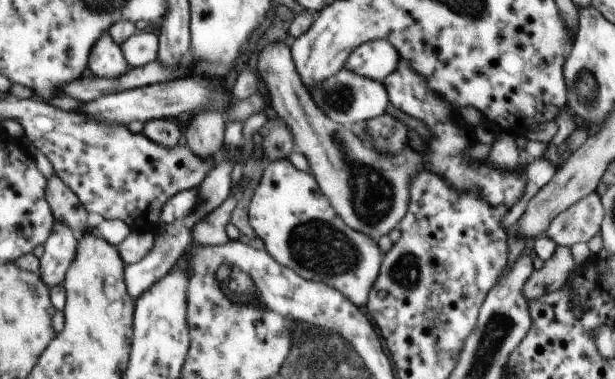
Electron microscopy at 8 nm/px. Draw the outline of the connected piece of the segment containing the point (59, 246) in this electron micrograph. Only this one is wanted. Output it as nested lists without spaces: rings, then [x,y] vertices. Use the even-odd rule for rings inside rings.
[[[62,220],[56,222],[54,232],[44,245],[45,252],[40,258],[40,272],[50,286],[64,285],[68,272],[78,258],[78,244],[80,244],[74,228],[64,224]]]

